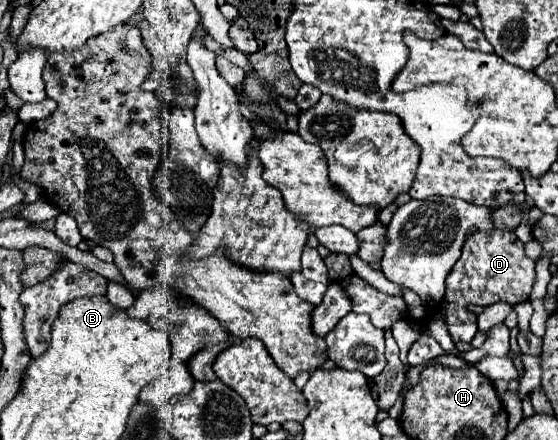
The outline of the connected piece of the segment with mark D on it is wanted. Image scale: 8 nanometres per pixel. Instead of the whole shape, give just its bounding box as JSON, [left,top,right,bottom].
[435,230,535,342]

